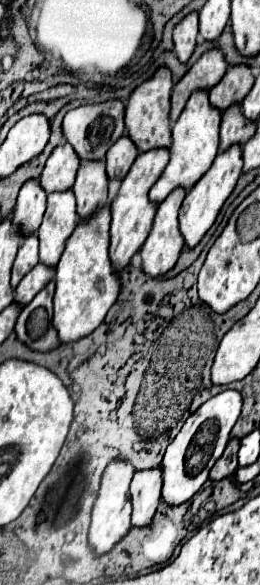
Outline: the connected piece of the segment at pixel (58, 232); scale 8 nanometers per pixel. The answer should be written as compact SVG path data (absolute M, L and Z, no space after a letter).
M72 191L50 193L44 221L38 229L40 239L40 263L46 267L56 267L64 251L66 239L76 227L76 203Z

